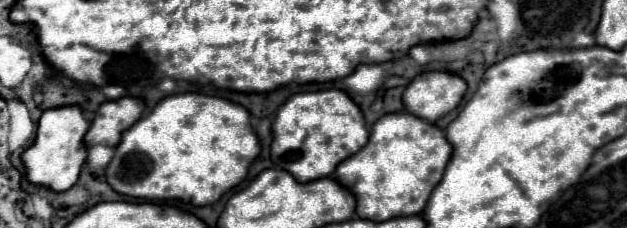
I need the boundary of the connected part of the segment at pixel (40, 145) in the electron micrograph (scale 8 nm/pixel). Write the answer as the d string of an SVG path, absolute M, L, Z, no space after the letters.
M63 106L63 108L51 108L45 110L37 124L37 134L29 150L21 154L27 180L37 186L51 188L53 192L65 192L69 190L81 172L81 166L87 158L87 148L83 144L83 136L89 128L89 122L85 120L79 106Z

